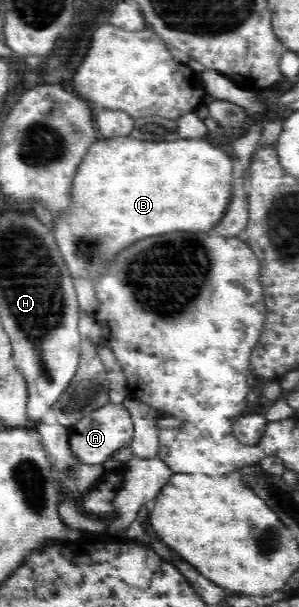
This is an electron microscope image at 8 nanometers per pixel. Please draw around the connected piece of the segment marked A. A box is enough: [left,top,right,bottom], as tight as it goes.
[68,402,134,465]

